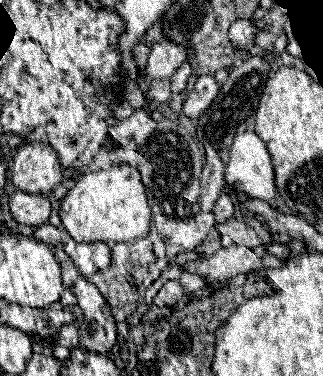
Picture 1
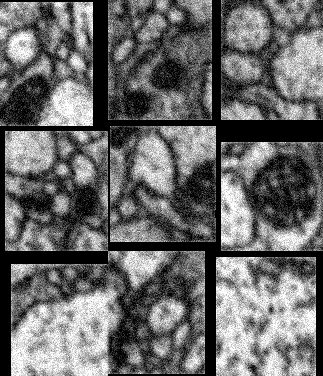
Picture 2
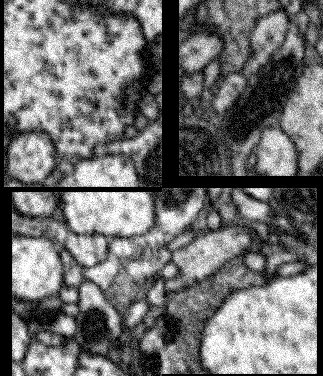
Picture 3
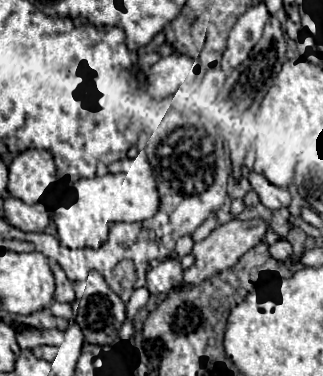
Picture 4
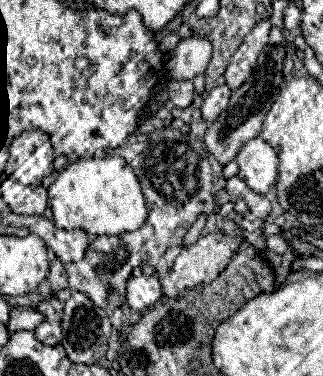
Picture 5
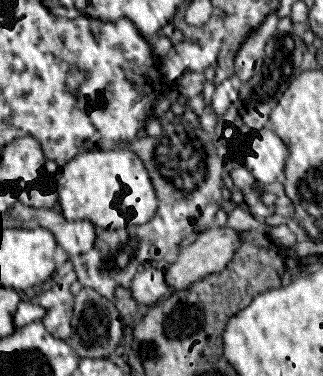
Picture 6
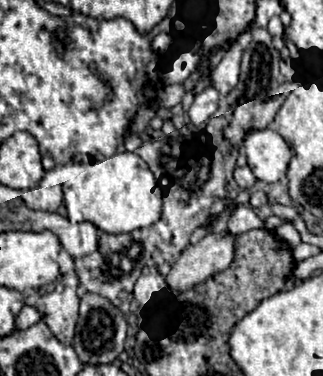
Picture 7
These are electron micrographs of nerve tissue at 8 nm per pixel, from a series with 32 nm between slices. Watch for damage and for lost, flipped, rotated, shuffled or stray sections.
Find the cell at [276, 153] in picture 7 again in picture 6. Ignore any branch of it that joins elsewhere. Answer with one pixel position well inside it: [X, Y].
[265, 154]

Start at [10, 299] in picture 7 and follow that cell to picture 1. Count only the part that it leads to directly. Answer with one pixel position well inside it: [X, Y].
[13, 348]

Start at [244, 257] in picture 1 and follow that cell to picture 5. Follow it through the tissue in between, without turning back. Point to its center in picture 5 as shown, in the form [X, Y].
[203, 262]

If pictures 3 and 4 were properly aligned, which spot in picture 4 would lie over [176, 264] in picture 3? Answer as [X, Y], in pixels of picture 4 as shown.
[198, 254]

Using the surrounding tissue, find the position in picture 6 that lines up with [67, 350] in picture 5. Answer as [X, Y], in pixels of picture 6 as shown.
[76, 342]

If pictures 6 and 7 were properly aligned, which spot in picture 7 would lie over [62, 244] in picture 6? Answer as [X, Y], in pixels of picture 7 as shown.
[67, 246]

